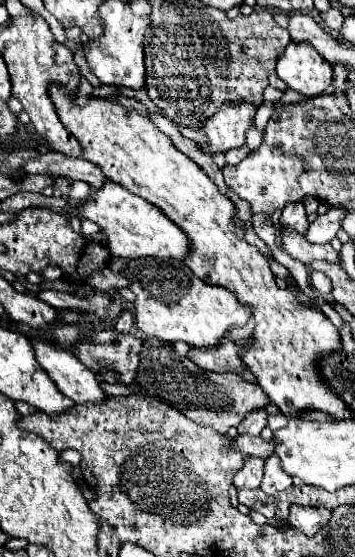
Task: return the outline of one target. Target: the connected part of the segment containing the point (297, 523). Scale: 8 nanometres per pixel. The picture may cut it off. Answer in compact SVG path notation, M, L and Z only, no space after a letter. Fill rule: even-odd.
M293 504L289 508L289 524L307 536L313 536L319 530L319 526L325 524L329 518L331 518L331 510L327 508L313 508L299 504Z

